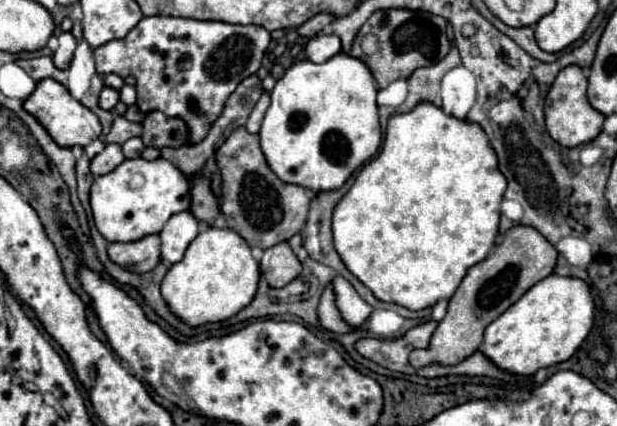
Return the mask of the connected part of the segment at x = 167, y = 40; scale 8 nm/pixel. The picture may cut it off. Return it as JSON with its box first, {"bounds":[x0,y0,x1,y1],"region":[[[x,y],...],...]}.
{"bounds":[93,16,271,144],"region":[[[149,16],[143,18],[125,38],[107,42],[93,52],[97,74],[117,74],[127,78],[129,74],[137,78],[137,106],[143,114],[159,110],[165,116],[183,118],[189,126],[195,144],[205,138],[209,126],[219,118],[227,98],[237,88],[237,84],[255,74],[261,66],[263,54],[271,42],[269,32],[263,26],[235,26],[225,22],[201,22],[191,18],[171,18],[171,16]]]}

